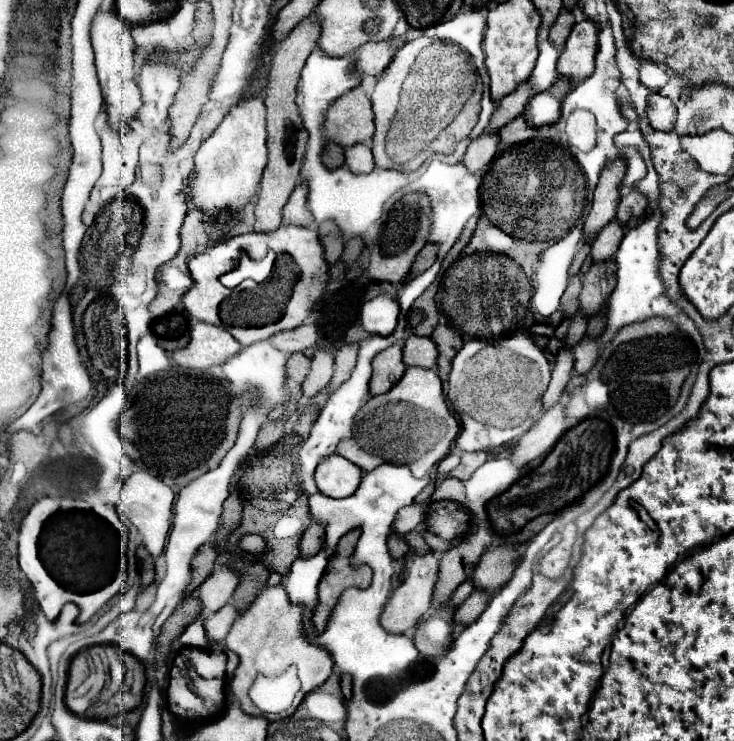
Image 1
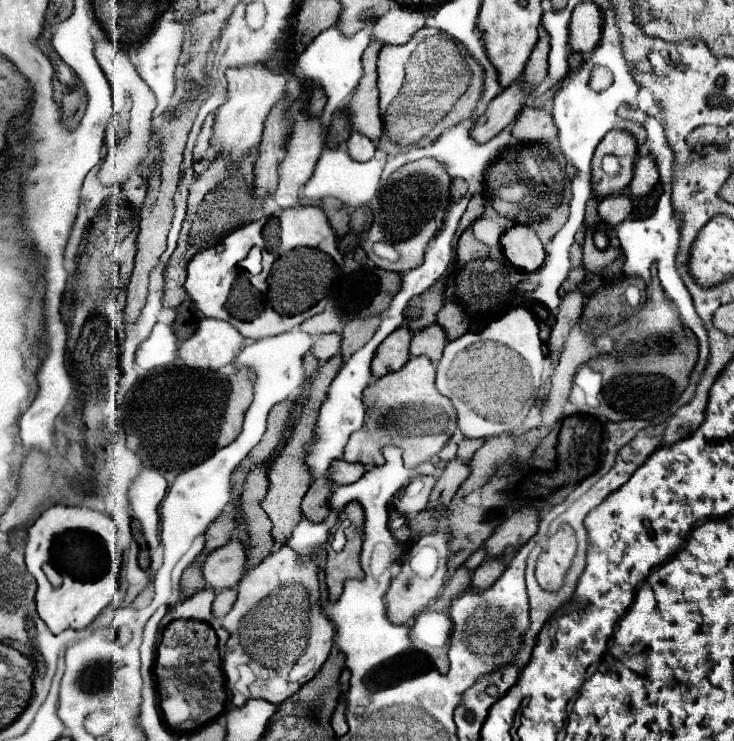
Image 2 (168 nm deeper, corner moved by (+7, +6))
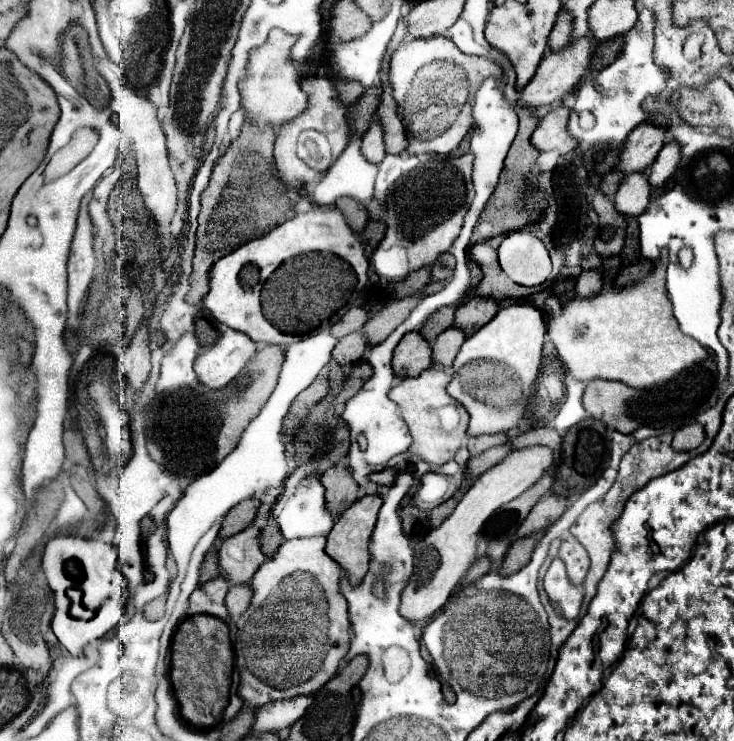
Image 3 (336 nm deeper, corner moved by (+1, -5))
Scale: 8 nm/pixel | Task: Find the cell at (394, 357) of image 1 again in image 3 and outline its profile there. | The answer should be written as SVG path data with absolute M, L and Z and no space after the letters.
M407 333L393 351L393 373L399 379L417 377L431 363L431 345L419 333Z

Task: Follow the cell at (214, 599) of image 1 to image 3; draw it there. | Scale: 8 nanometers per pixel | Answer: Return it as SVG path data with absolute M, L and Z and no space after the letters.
M255 525L245 531L225 539L219 549L219 569L221 575L231 585L247 585L255 575L265 555L259 549L259 529Z

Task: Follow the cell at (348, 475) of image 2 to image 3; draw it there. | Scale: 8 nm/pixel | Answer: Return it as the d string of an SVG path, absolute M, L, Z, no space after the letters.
M383 469L379 473L371 473L369 481L375 485L387 485L389 487L393 483L393 477L395 477L395 469Z

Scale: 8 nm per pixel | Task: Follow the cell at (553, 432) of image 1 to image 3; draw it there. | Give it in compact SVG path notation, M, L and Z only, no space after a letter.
M667 251L653 271L629 289L605 289L593 299L569 301L561 315L547 321L547 337L557 347L567 375L577 381L615 379L635 389L667 383L679 371L707 359L707 351L679 329L665 289Z

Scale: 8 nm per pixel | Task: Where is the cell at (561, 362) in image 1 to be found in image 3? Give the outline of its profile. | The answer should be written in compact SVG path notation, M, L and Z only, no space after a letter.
M583 271L577 277L577 287L575 287L575 297L577 299L591 299L599 295L603 289L601 275L597 271Z

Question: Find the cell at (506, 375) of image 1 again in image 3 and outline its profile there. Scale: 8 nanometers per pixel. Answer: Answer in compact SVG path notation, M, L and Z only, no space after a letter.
M509 305L475 335L465 339L453 363L455 373L447 385L447 393L467 409L471 417L467 433L471 437L517 429L519 421L525 417L527 403L541 371L545 333L547 329L539 309L533 305Z

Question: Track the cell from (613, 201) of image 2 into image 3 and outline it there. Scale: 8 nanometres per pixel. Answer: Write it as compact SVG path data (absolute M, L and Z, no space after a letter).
M635 173L625 177L617 195L615 195L615 209L625 217L641 215L649 205L651 187L647 183L645 173Z

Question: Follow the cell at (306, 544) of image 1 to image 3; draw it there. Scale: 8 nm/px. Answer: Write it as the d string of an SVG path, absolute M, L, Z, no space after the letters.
M345 465L327 469L321 477L321 483L325 487L325 507L333 517L341 515L347 507L357 501L359 487L351 479L351 473Z

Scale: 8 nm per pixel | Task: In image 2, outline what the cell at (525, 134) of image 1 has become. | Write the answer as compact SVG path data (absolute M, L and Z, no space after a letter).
M525 106L517 116L517 124L513 128L513 136L521 142L547 142L557 136L557 126L553 122L551 110Z

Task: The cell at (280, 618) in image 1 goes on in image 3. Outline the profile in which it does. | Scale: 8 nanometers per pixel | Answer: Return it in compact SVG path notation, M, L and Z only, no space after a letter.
M325 537L285 541L251 579L253 599L237 619L235 661L243 661L241 679L273 689L275 699L309 697L335 673L349 651L347 601L339 593L341 567L325 553Z

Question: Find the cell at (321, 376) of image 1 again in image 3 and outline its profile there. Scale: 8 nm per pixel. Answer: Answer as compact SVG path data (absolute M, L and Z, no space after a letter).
M357 331L357 333L351 333L343 339L337 341L331 357L343 367L343 369L349 369L351 365L355 365L357 361L361 361L363 353L367 349L367 343L363 339L363 335Z

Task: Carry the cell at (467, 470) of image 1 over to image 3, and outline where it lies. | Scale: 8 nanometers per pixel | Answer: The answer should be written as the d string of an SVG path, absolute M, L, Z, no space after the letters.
M485 435L485 437L469 437L469 453L471 455L479 455L483 453L485 449L491 449L495 447L495 435Z

